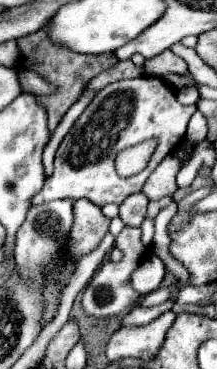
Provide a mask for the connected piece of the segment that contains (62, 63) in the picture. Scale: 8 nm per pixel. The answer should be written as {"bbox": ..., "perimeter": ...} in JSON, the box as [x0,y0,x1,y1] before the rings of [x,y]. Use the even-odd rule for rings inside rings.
{"bbox":[17,30,117,130],"perimeter":[[[39,30],[39,32],[33,32],[29,36],[23,36],[17,40],[19,44],[19,50],[21,50],[21,58],[19,58],[19,64],[17,68],[31,68],[35,72],[39,72],[41,76],[45,76],[47,80],[51,80],[55,86],[57,86],[57,92],[51,94],[51,96],[37,96],[39,104],[43,104],[47,108],[47,114],[49,114],[49,130],[55,130],[55,126],[61,122],[63,114],[77,102],[77,98],[81,96],[83,88],[87,86],[87,82],[97,76],[99,72],[111,68],[117,64],[117,58],[115,54],[103,54],[103,56],[87,56],[87,54],[77,54],[77,52],[71,52],[67,48],[57,48],[55,44],[51,44],[47,40],[47,32],[45,30]]]}

